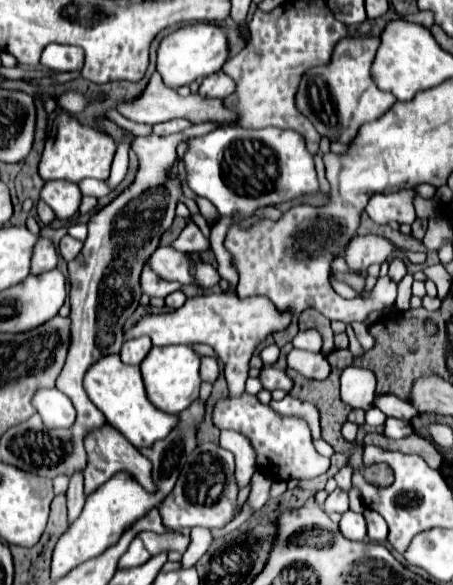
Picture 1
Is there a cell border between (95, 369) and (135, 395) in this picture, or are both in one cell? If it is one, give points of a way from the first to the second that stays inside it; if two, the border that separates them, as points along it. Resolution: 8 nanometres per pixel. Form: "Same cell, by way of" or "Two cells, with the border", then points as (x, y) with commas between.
Same cell, by way of (107, 388), (116, 400)

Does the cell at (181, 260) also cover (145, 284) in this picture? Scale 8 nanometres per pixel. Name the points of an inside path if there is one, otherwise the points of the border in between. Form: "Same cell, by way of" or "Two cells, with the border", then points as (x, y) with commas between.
Two cells, with the border (146, 266), (149, 267), (149, 270), (153, 271), (153, 274), (159, 275), (162, 279), (166, 279), (166, 281), (175, 281), (182, 284)

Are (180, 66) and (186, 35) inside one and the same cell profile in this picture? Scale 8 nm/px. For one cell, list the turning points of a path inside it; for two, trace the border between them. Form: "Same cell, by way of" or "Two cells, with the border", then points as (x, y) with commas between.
Same cell, by way of (184, 51)

